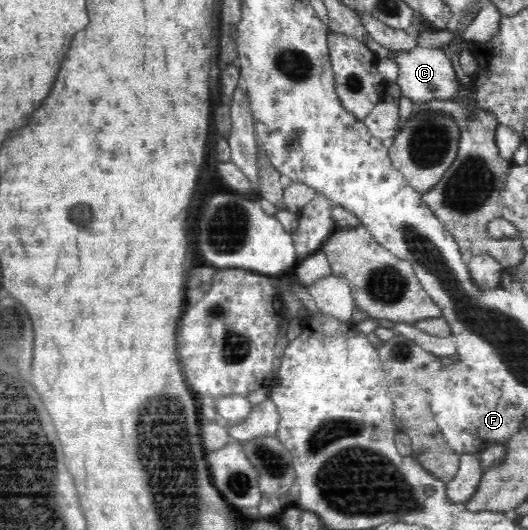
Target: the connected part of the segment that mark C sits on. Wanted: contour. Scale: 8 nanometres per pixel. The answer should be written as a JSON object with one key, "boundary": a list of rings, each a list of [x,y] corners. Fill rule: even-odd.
{"boundary":[[[366,35],[365,45],[379,59],[387,59],[389,56],[397,56],[397,64],[399,64],[398,77],[396,82],[401,88],[402,95],[411,99],[415,104],[421,102],[429,102],[432,99],[453,100],[455,95],[459,95],[461,91],[461,83],[453,70],[453,63],[449,59],[449,55],[441,48],[433,47],[415,47],[411,51],[388,51],[382,45],[376,43],[373,37]]]}

